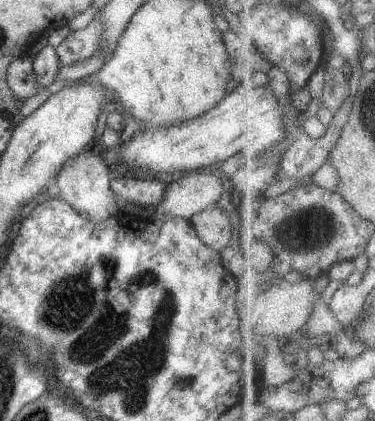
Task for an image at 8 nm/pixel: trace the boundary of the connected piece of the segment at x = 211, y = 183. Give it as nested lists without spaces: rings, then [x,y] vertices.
[[[196,170],[170,182],[164,198],[154,208],[165,218],[189,219],[216,202],[222,202],[223,197],[223,174]]]

